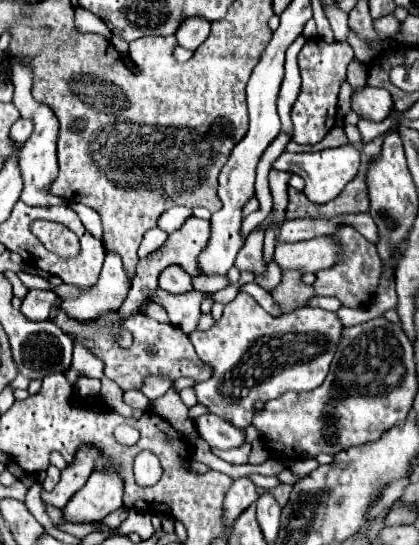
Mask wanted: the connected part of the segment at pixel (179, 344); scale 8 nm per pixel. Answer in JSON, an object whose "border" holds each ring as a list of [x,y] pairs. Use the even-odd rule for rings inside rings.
{"border":[[[58,308],[56,318],[48,318],[48,320],[54,322],[74,342],[82,344],[96,358],[100,358],[104,362],[104,376],[114,380],[124,392],[140,390],[142,382],[150,376],[160,376],[160,378],[170,378],[170,380],[192,378],[194,382],[202,382],[210,378],[210,366],[198,360],[188,336],[172,324],[160,324],[158,320],[152,320],[144,314],[132,314],[128,318],[122,318],[118,316],[118,310],[108,312],[106,316],[98,316],[98,320],[82,322],[82,320],[70,318],[62,308]],[[124,330],[132,332],[134,336],[132,348],[126,348],[126,350],[118,346],[118,336]]]}

